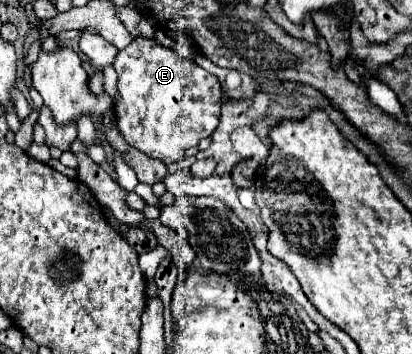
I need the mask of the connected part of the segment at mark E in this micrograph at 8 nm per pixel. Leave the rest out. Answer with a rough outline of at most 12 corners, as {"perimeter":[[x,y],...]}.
{"perimeter":[[151,38],[115,58],[125,140],[165,164],[213,134],[221,84]]}

